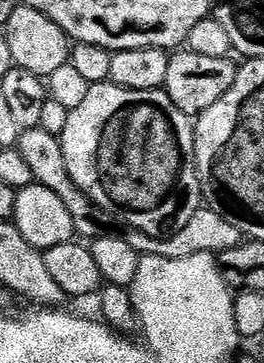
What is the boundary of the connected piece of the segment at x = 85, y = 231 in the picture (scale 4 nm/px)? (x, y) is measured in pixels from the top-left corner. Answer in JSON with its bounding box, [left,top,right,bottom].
[16,126,244,258]

